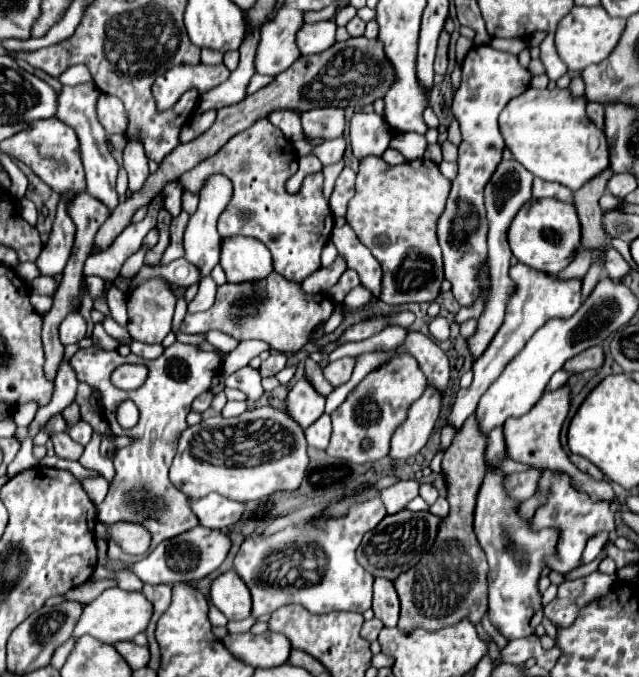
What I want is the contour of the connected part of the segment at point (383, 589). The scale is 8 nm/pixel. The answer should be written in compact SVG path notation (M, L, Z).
M375 578L373 586L372 610L385 626L397 626L399 620L399 598L393 582L387 578Z

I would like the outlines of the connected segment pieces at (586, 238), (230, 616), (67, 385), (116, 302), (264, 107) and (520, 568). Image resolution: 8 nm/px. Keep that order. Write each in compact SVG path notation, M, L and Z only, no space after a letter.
M607 168L601 176L595 176L591 182L587 182L583 188L575 192L575 208L581 220L581 234L583 234L583 244L591 248L593 254L597 254L605 242L607 234L603 232L603 210L599 206L599 198L605 192L607 180L613 176L613 172Z
M235 570L223 572L211 584L211 602L227 620L245 620L251 616L251 592Z
M61 360L59 364L59 374L55 376L55 394L51 402L45 408L39 408L35 414L35 420L31 422L31 436L37 434L37 430L49 420L49 416L63 412L65 406L69 406L75 400L75 390L77 390L77 380L75 372L71 372L69 360Z
M116 287L108 292L108 307L110 316L121 326L128 324L127 296Z
M365 36L349 38L347 42L335 42L325 52L319 52L319 54L313 54L313 56L301 56L293 66L289 66L281 74L273 76L273 82L267 84L265 88L257 90L255 94L247 96L245 100L241 100L235 106L221 108L217 112L215 124L205 134L201 134L193 142L179 144L171 154L167 154L163 164L159 164L159 170L147 178L143 192L133 194L129 200L121 202L115 208L115 212L105 220L105 224L99 228L99 232L95 236L95 246L99 250L109 248L111 242L123 232L123 228L129 226L129 220L131 220L133 212L141 206L147 206L149 200L155 194L159 194L159 190L163 188L165 182L179 178L183 172L197 166L207 156L213 156L229 138L247 130L257 120L269 116L271 110L307 112L307 110L325 108L325 106L365 108L365 106L371 106L373 100L385 96L385 92L391 86L391 80L393 80L393 70L391 70L391 64L387 62L387 58L383 54L383 44L379 40L367 40Z
M495 428L487 438L485 460L493 466L493 472L487 472L483 486L477 496L475 508L475 534L481 548L487 554L489 562L489 620L507 640L523 638L533 634L543 618L541 594L537 592L537 580L543 570L543 556L555 550L557 532L551 528L533 532L527 520L517 516L517 504L513 504L503 486L503 472L497 468L497 460L505 456L503 430Z

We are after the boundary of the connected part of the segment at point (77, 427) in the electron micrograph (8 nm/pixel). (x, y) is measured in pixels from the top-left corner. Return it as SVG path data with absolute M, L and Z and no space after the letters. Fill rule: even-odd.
M79 420L77 424L73 424L71 428L69 428L69 432L67 432L75 442L79 442L79 444L87 444L89 440L91 440L91 426L85 422L85 420Z

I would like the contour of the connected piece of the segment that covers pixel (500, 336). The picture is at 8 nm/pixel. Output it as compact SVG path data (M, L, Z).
M517 264L509 270L509 276L515 284L513 294L509 296L507 308L505 308L505 320L499 328L499 332L495 334L495 338L491 340L491 344L487 346L487 350L483 352L483 356L479 356L473 364L473 384L467 390L459 390L457 392L457 400L451 408L451 416L449 422L459 428L477 408L479 398L483 396L483 392L493 384L493 380L503 372L503 368L523 350L523 344L527 344L527 340L551 318L567 318L573 316L575 310L579 310L581 304L581 280L559 280L557 276L545 274L545 272L535 272L535 268L527 268L525 264Z

